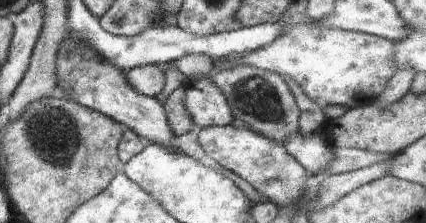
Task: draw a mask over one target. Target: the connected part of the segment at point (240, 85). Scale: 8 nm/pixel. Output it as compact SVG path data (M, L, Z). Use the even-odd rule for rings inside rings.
M236 65L232 69L212 72L212 83L225 95L228 105L234 113L234 118L246 123L245 127L256 131L258 135L284 144L284 141L298 133L300 129L300 110L296 105L294 94L284 82L284 79L272 71L262 71L250 65Z

